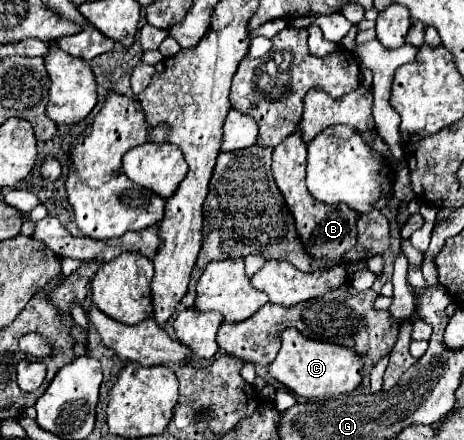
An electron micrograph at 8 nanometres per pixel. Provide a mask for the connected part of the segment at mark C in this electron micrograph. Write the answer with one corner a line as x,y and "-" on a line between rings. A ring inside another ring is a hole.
286,328
282,332
282,348
276,360
268,366
272,378
282,382
292,394
306,400
332,398
338,394
352,392
362,382
362,370
364,370
364,362
354,350
328,342
310,340
302,336
296,328

